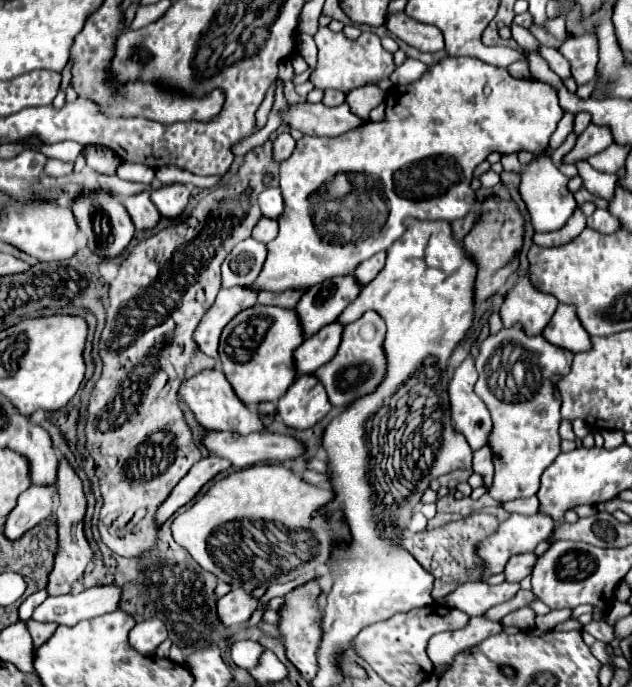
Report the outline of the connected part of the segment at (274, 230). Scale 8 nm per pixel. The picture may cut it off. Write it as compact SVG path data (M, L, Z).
M262 217L262 219L258 221L258 225L254 227L254 231L252 231L252 237L254 237L256 241L260 241L260 243L268 243L268 241L272 241L276 235L278 235L278 221L272 221L272 219L268 219L268 217Z

